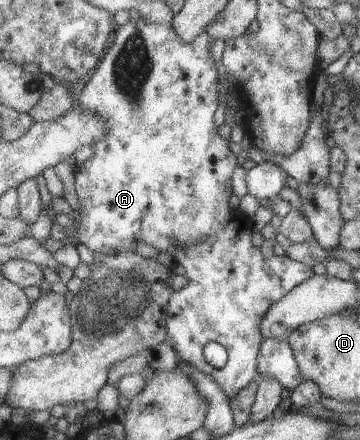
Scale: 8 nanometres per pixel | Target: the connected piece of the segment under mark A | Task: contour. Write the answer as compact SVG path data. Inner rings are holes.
M138 17L135 22L128 19L116 30L114 40L111 40L110 46L101 56L92 77L83 86L76 101L77 105L94 111L105 122L107 133L99 141L89 145L94 151L93 156L84 160L80 164L80 170L74 172L75 192L78 202L82 206L75 234L79 242L84 244L88 250L100 254L106 254L110 251L134 250L135 241L142 241L154 247L158 252L167 252L175 264L184 268L183 276L187 280L186 284L169 296L168 306L165 308L167 342L180 356L180 361L184 361L191 367L207 374L230 400L248 382L258 378L257 354L262 342L264 342L261 337L260 322L264 318L265 312L272 304L278 302L281 296L288 294L298 283L308 279L312 271L310 266L292 260L290 257L272 255L264 258L258 244L254 244L254 229L250 218L238 209L230 208L230 195L232 194L230 180L234 180L234 168L239 166L238 152L234 152L234 148L230 148L230 140L226 140L226 136L222 136L222 132L218 132L218 124L214 124L214 116L218 116L218 108L222 108L222 100L218 100L218 64L213 62L213 57L209 53L210 47L213 47L213 40L214 38L204 30L196 38L185 43L174 32L171 23L147 23L142 17ZM207 342L217 342L222 345L227 354L224 366L214 368L204 361L202 348Z

